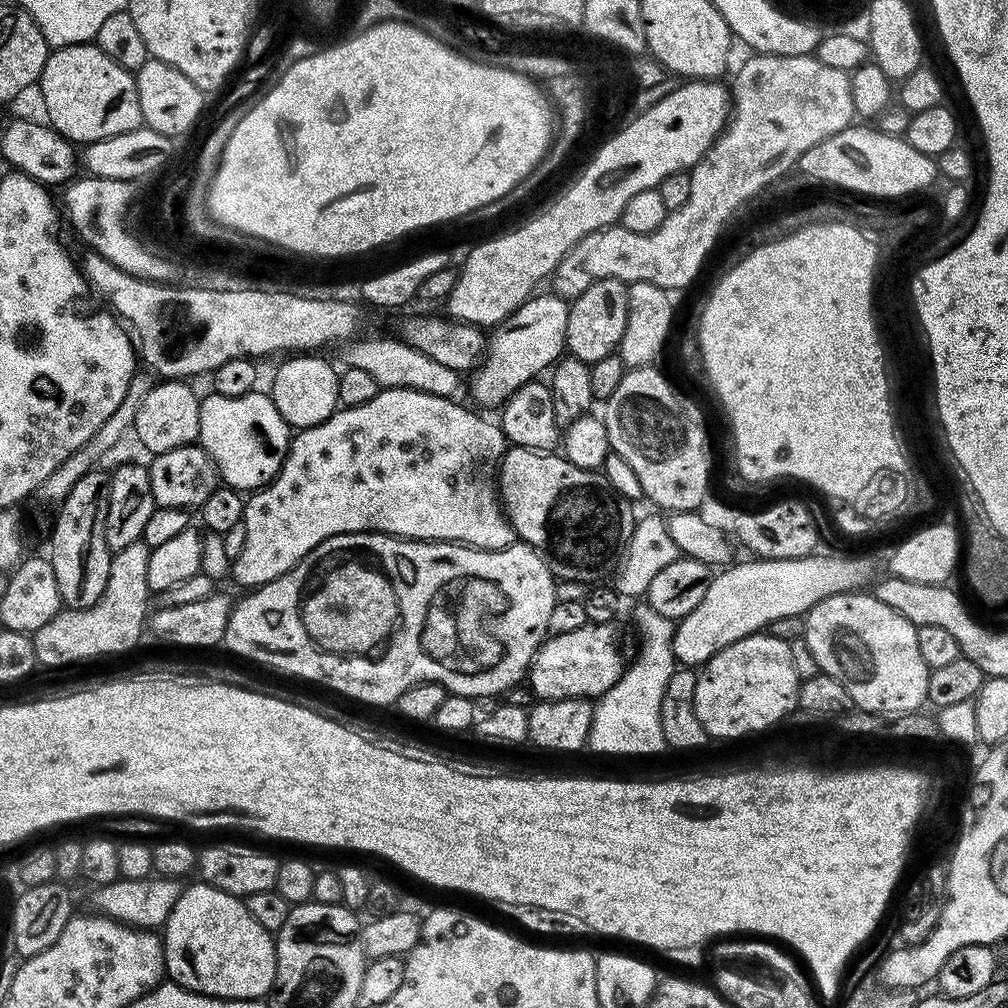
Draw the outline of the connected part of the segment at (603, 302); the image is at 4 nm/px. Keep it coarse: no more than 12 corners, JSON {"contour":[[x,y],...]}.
{"contour":[[596,280],[571,301],[567,351],[589,366],[620,347],[628,285]]}

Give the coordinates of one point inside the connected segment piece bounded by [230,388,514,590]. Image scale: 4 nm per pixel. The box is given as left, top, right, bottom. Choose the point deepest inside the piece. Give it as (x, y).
(408, 463)

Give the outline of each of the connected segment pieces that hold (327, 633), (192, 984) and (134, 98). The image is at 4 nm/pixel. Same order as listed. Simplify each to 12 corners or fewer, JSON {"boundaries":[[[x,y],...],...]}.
{"boundaries":[[[374,548],[328,550],[296,612],[316,652],[384,656],[400,598]],[[183,889],[162,925],[171,983],[219,1000],[273,991],[276,941],[247,903]],[[95,43],[49,51],[47,123],[87,146],[144,124],[135,75]]]}

